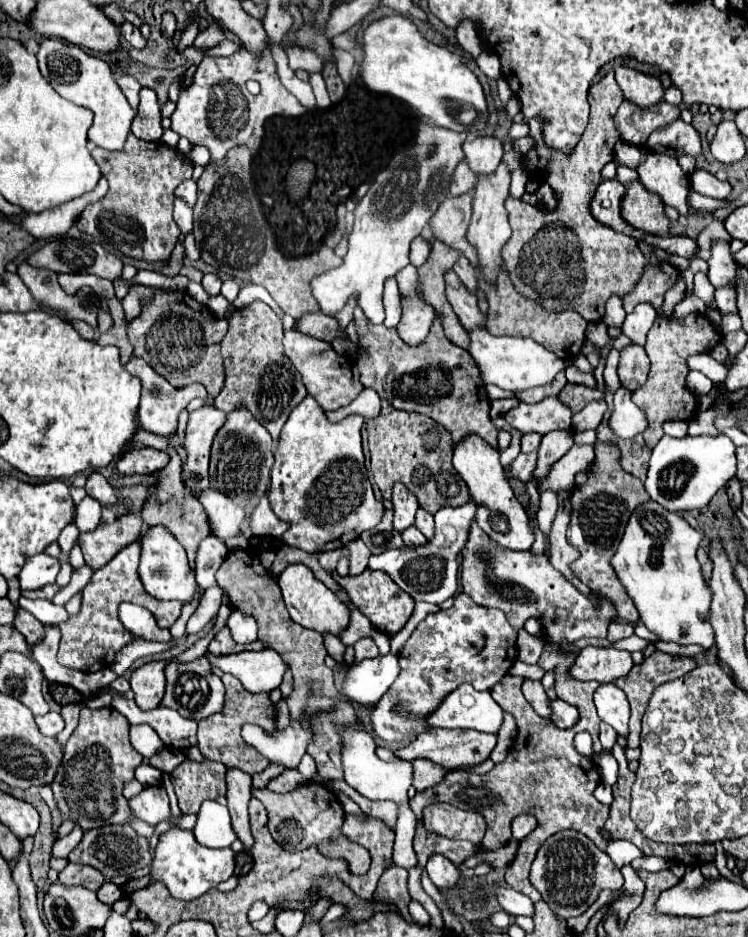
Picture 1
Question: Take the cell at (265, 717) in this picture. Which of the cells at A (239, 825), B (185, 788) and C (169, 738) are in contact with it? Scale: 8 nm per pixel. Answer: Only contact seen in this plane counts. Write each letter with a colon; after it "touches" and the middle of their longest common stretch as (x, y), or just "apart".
A: touches (240, 769)
B: touches (218, 760)
C: touches (196, 733)

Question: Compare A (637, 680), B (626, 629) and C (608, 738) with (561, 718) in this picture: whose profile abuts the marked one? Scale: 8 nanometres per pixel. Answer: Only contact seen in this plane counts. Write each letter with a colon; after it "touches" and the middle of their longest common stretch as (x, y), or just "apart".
A: apart
B: apart
C: apart

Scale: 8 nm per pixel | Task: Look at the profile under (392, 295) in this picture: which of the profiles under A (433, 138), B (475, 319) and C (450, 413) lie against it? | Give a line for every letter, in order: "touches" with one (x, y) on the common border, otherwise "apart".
A: touches (382, 298)
B: apart
C: touches (388, 327)

